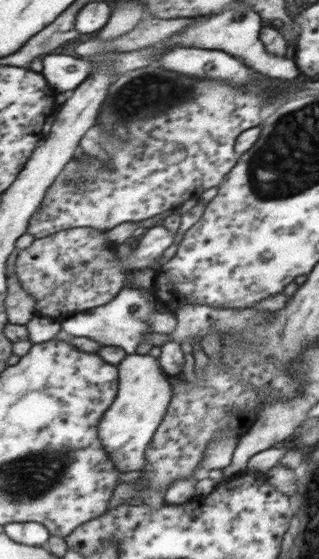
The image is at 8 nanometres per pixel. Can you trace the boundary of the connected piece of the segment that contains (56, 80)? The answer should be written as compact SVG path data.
M49 54L43 58L43 76L51 88L59 92L74 91L93 70L88 57L73 58L65 54Z

